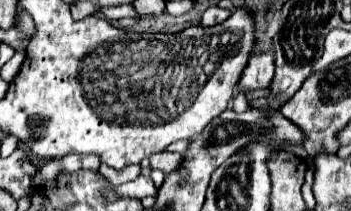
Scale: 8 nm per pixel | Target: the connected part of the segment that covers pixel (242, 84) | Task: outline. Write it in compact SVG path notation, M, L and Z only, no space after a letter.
M273 54L249 58L249 66L241 74L241 80L239 80L239 92L247 94L257 88L269 88L273 82L273 74L275 74L273 70L275 70Z

